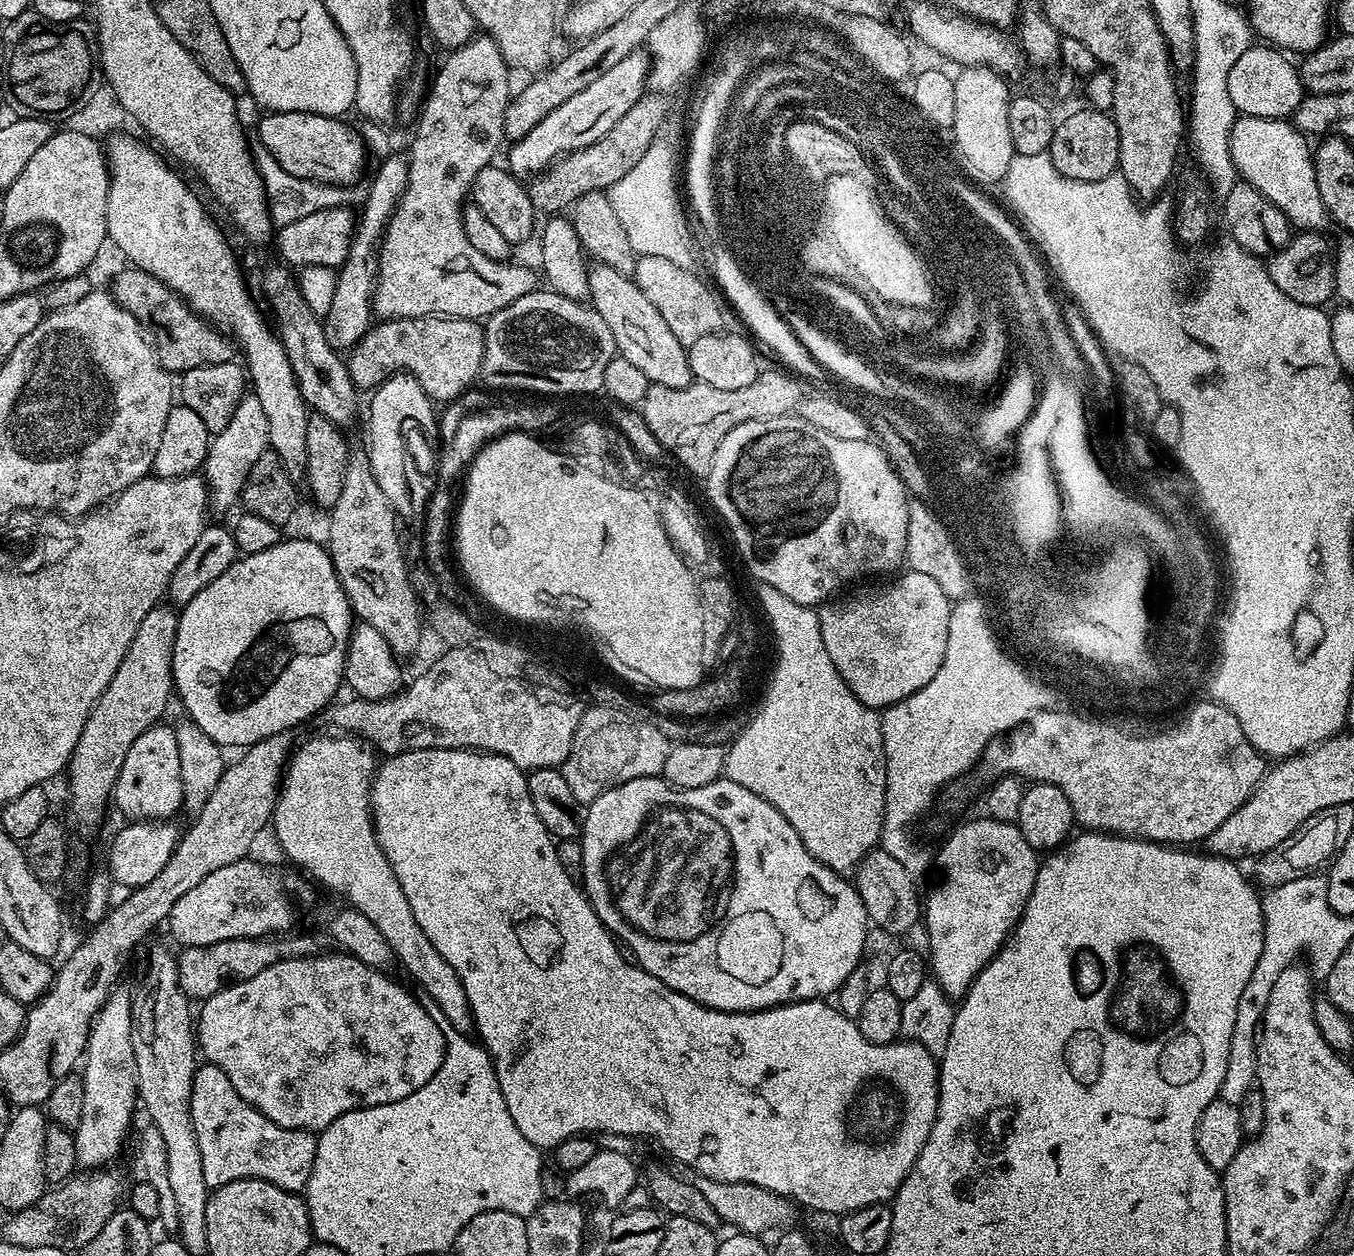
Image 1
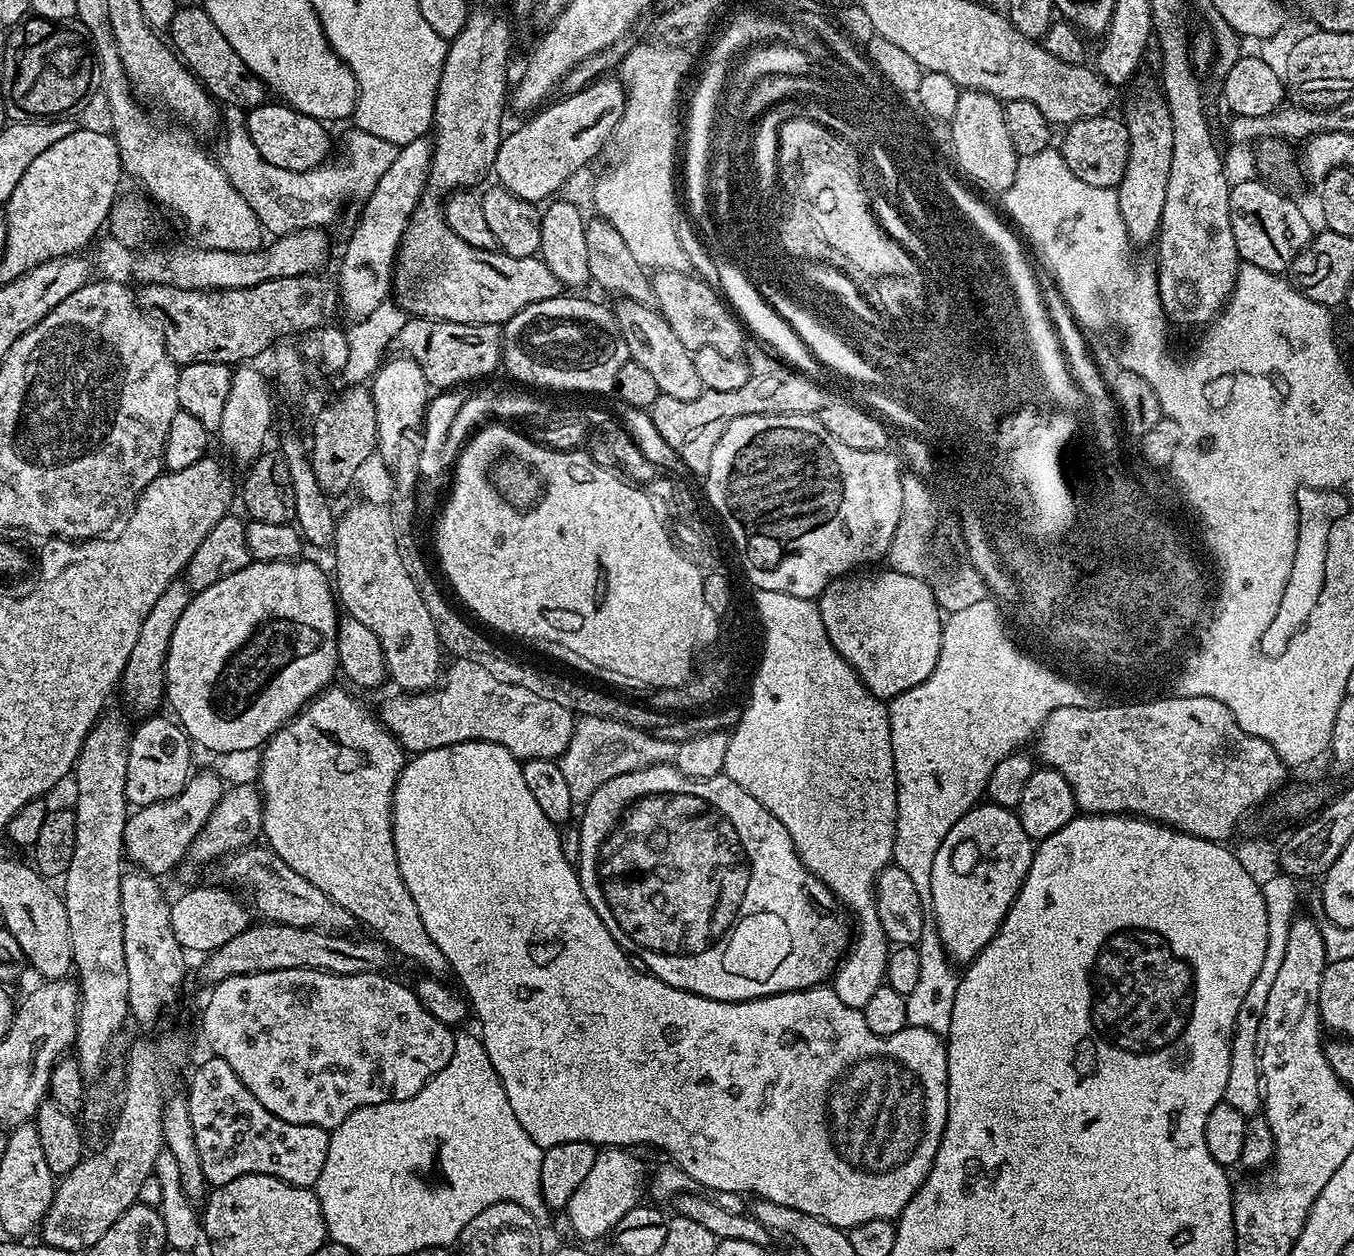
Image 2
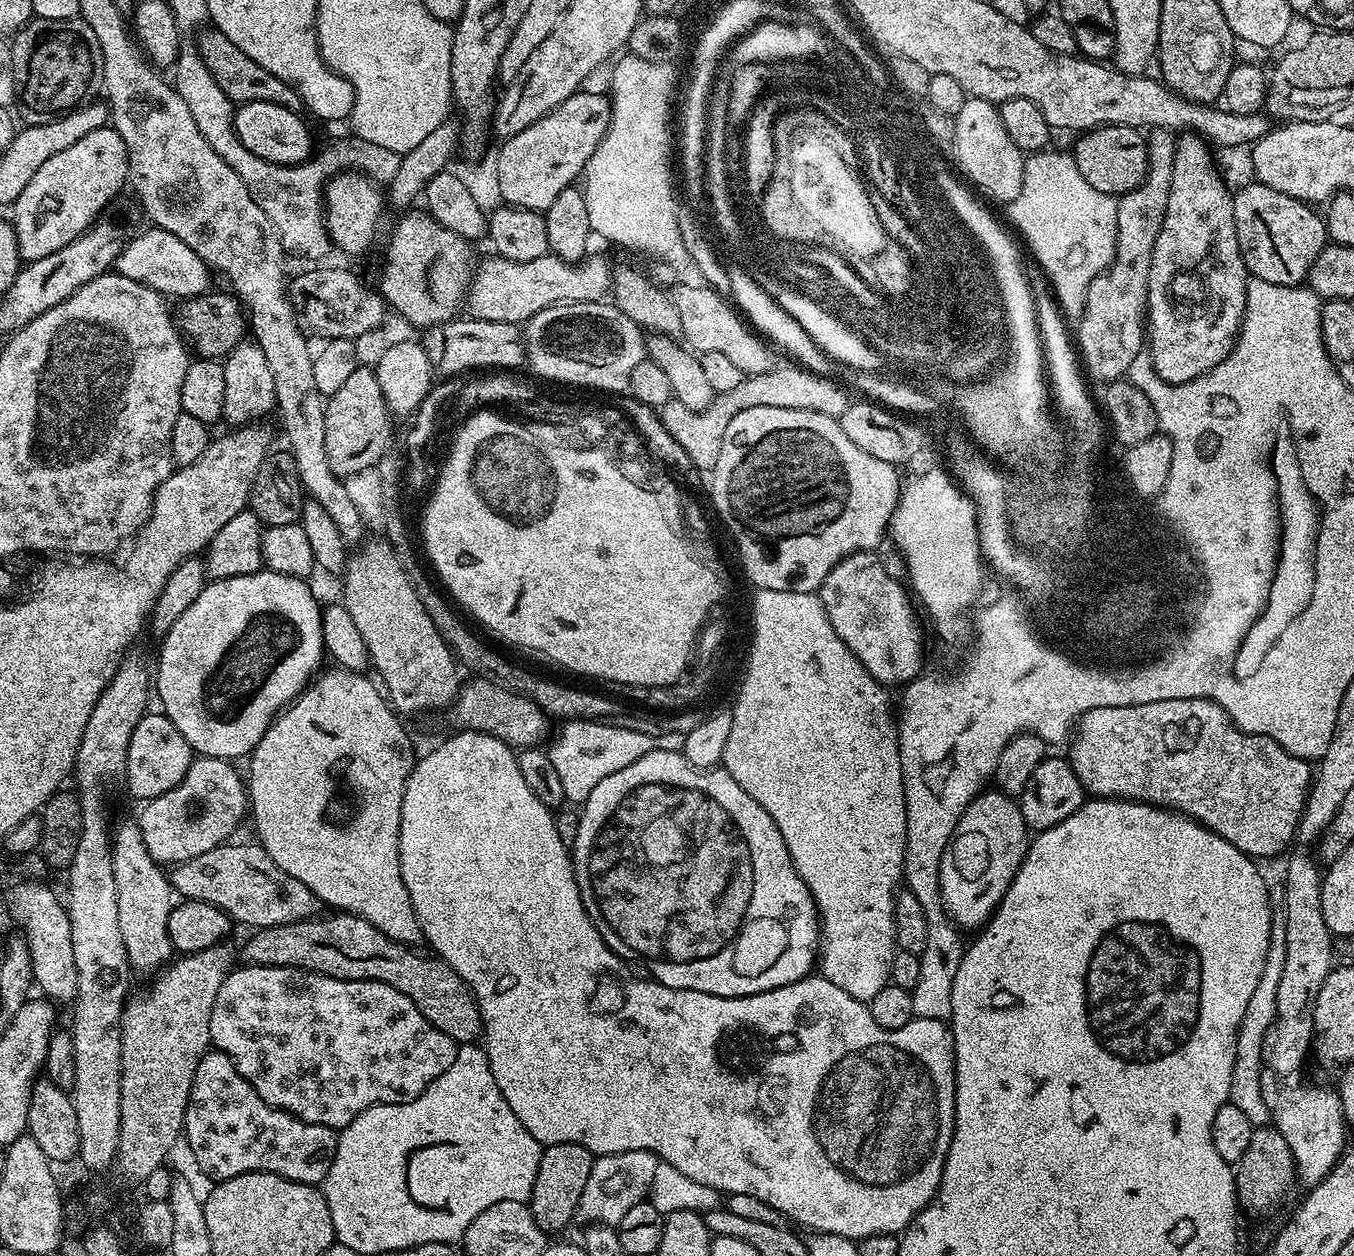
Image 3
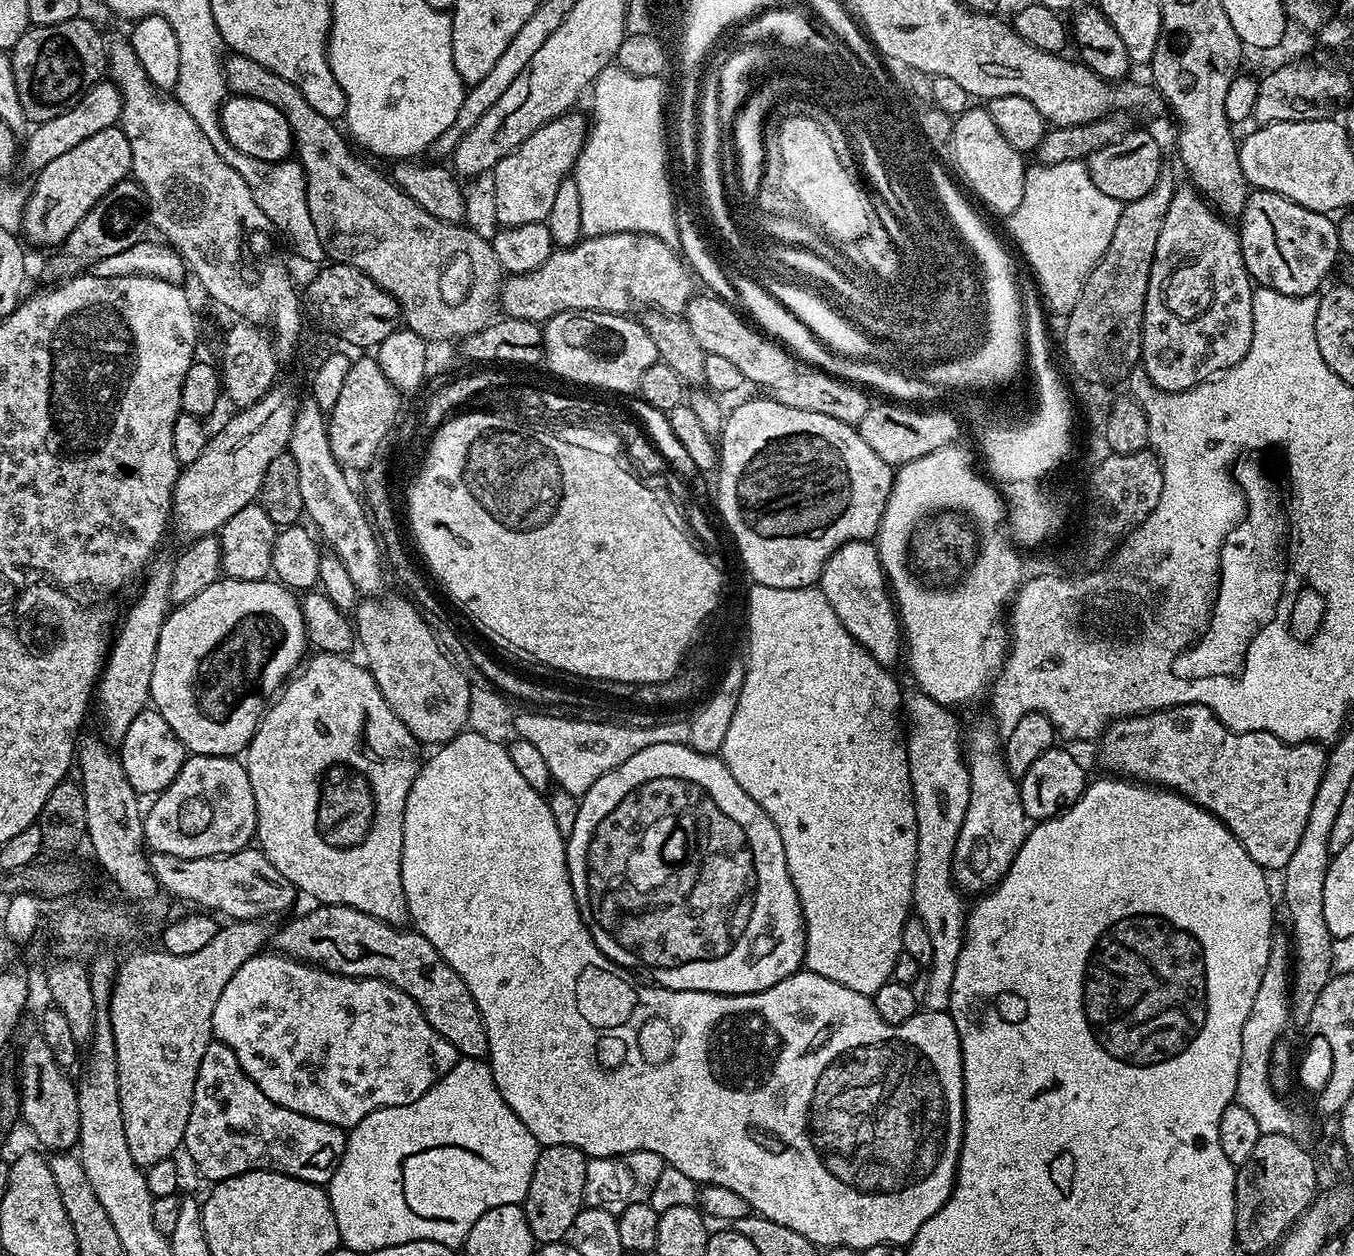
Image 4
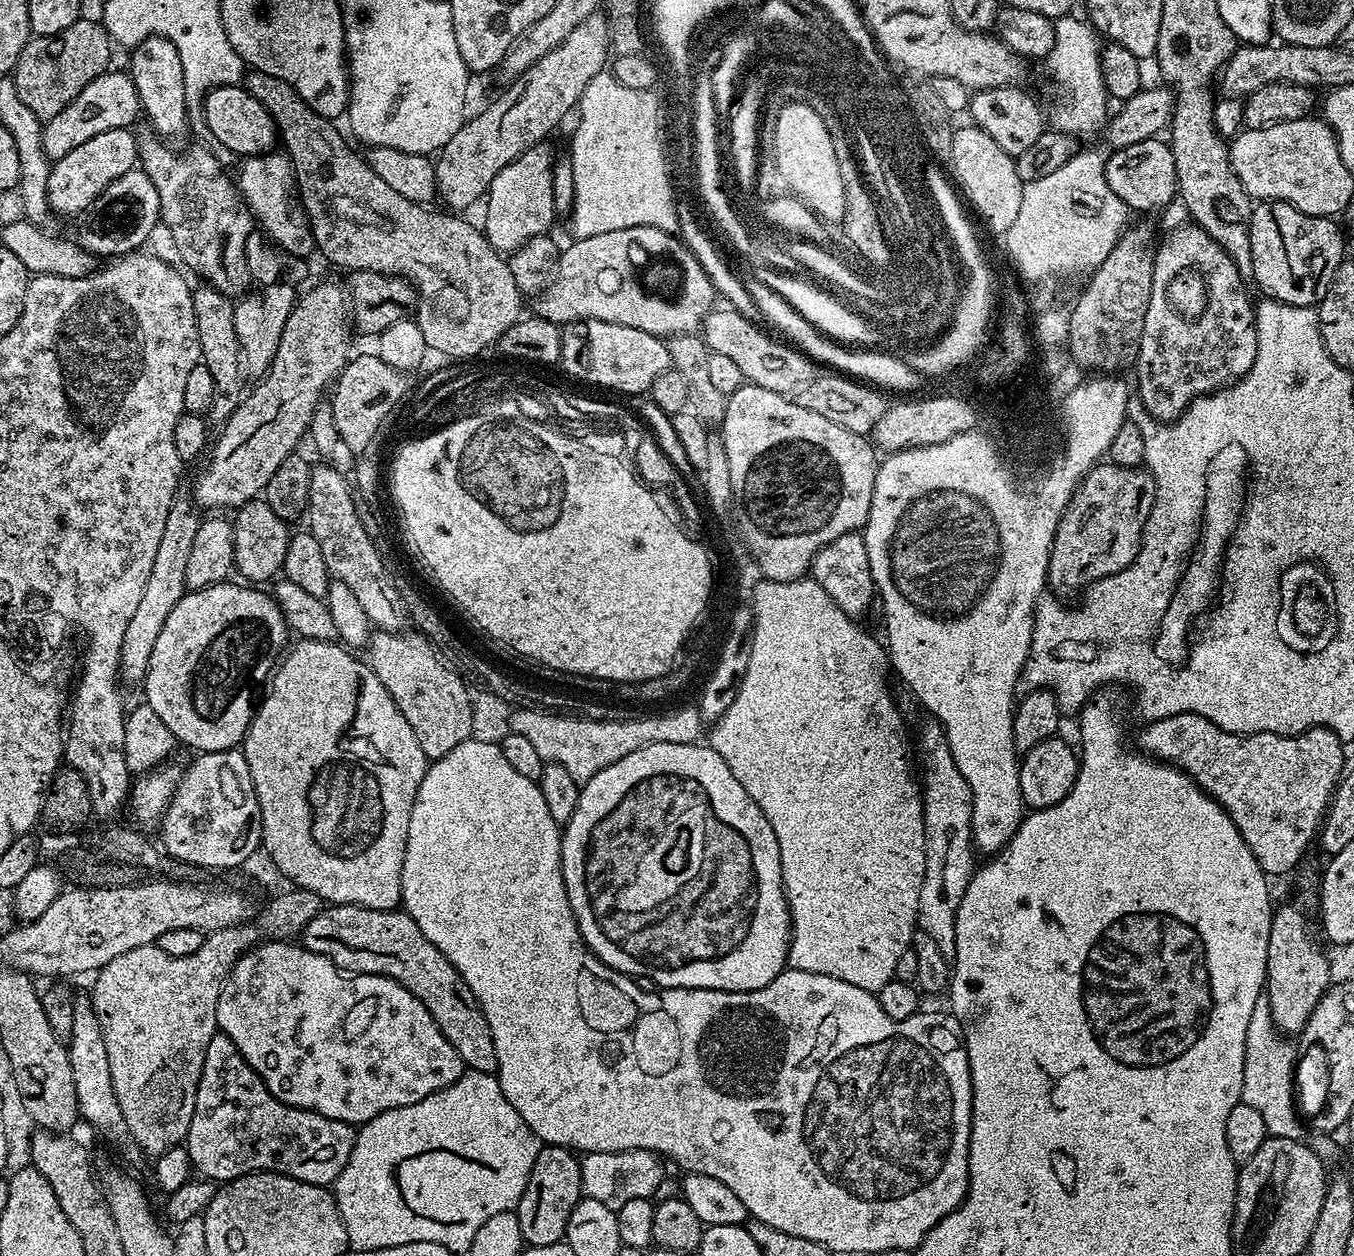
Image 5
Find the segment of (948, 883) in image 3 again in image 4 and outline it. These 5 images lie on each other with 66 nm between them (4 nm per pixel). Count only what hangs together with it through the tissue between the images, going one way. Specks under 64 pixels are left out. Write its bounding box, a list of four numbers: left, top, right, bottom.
[952,723,1030,894]

